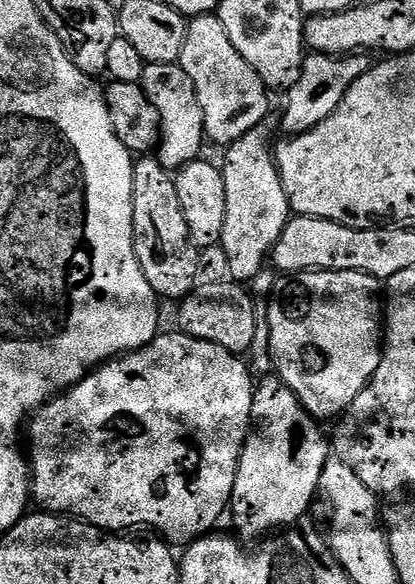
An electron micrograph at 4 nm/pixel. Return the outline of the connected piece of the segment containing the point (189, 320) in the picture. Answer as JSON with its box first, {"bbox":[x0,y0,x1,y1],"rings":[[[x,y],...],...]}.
{"bbox":[176,282,257,354],"rings":[[[237,282],[228,283],[202,283],[194,288],[192,294],[180,301],[176,327],[191,338],[215,342],[215,346],[223,346],[223,350],[245,354],[257,340],[257,304],[249,297],[245,289],[248,287]]]}

